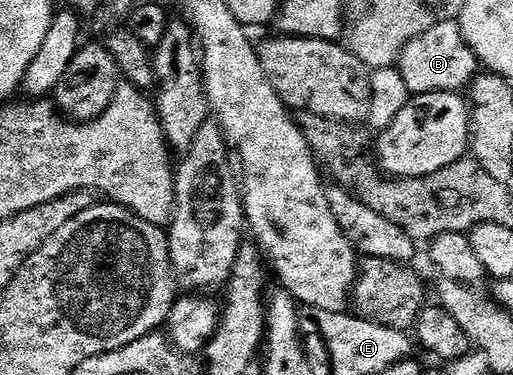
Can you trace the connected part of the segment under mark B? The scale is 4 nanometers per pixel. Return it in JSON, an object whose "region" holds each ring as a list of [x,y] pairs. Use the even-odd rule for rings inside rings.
{"region":[[[458,20],[434,22],[431,29],[407,45],[397,62],[410,94],[433,91],[460,92],[468,88],[479,71],[479,60],[462,37]]]}

